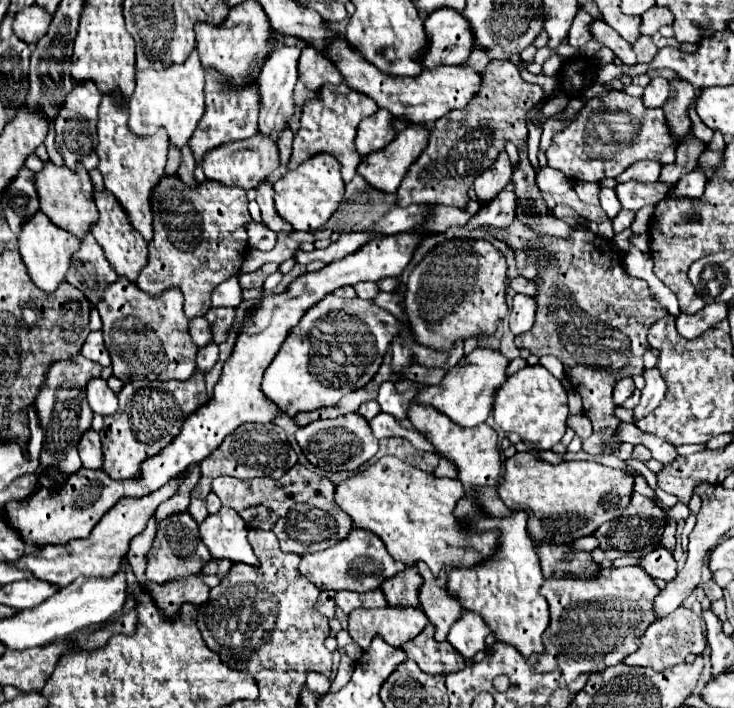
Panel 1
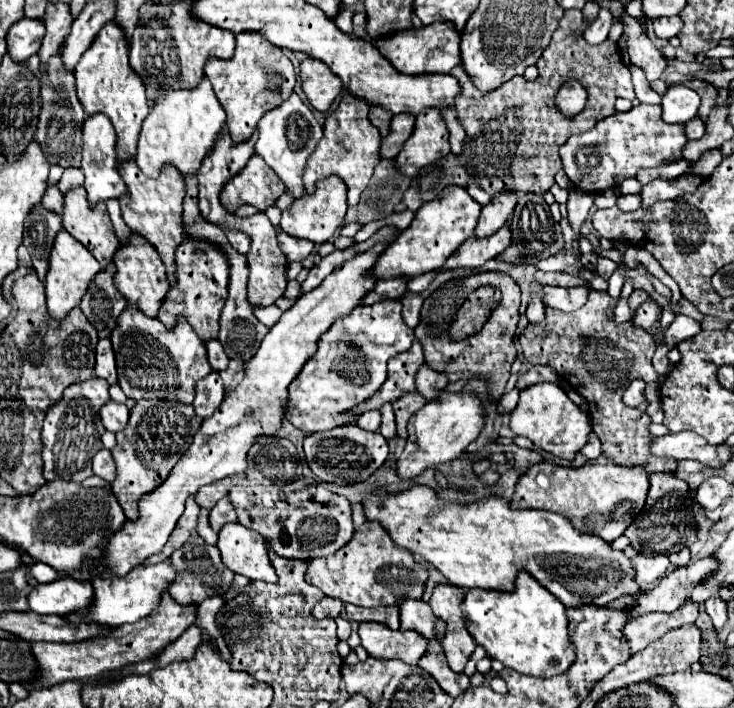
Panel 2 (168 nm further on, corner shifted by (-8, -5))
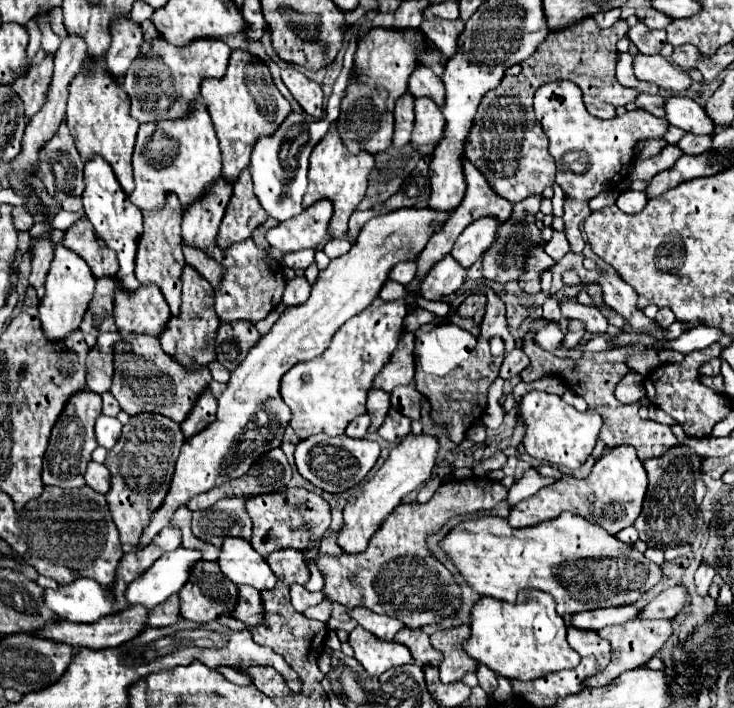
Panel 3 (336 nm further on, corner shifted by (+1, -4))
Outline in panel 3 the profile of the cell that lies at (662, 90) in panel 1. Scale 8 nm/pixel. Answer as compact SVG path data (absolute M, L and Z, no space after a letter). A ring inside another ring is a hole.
M671 96L665 102L665 118L671 126L693 134L711 134L715 128L703 108L695 100L683 96Z

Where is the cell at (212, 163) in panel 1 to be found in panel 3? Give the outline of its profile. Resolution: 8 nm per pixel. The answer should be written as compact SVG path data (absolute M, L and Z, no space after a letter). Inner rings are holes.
M245 168L233 186L233 196L227 204L225 216L219 226L219 236L217 236L219 248L225 250L235 242L247 240L253 234L253 230L265 220L267 220L265 210L261 208L253 192L251 172L249 168Z

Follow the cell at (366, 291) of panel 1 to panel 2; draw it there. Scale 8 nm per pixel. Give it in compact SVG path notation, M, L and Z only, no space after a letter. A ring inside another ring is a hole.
M394 277L394 279L380 279L376 283L376 293L382 293L382 295L388 295L392 299L398 299L402 297L408 289L406 289L406 283L408 283L408 277Z

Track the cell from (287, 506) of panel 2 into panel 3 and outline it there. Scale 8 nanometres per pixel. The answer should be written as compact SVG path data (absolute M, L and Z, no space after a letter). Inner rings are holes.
M289 488L289 490L279 490L273 494L247 496L245 508L253 520L251 546L263 558L267 558L271 552L281 548L295 548L295 550L319 548L323 534L331 526L329 504L319 494L309 492L305 488Z

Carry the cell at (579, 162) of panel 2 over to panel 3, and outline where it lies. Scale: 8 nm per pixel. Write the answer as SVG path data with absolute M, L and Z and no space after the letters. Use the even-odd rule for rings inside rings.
M568 80L549 82L535 92L535 116L549 138L549 154L557 164L555 182L565 192L565 236L571 244L571 252L581 254L585 240L579 224L591 214L587 202L603 190L617 188L617 184L628 177L629 168L635 160L637 142L647 138L663 138L669 122L653 116L651 112L643 112L641 108L609 120L595 118L583 106L581 89Z

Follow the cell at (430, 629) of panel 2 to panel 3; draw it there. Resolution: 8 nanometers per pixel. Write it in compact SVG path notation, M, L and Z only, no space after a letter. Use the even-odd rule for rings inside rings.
M403 626L401 632L397 632L395 640L401 642L401 644L405 644L411 650L411 654L413 654L413 658L415 658L415 662L419 666L425 666L425 664L439 666L441 660L443 660L443 654L431 646L429 636L421 628Z

